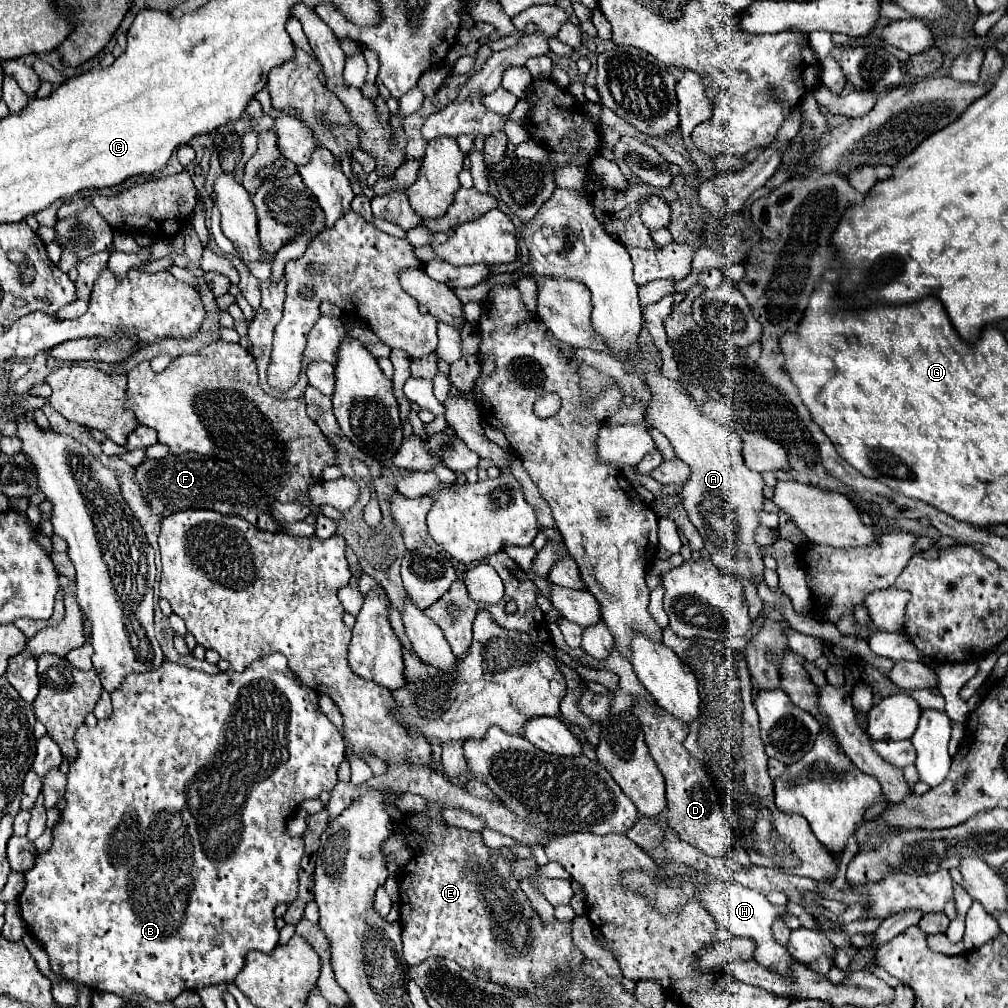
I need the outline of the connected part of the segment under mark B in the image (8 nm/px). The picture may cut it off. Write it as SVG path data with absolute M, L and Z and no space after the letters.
M279 653L255 661L243 673L225 671L217 675L207 675L203 671L165 661L159 669L149 673L127 675L111 693L111 701L111 717L97 721L95 727L87 727L83 723L75 731L73 741L77 747L77 757L67 773L67 805L59 823L53 827L51 849L37 855L33 869L25 873L27 885L19 895L25 925L45 949L55 975L61 973L65 979L83 983L95 991L107 991L121 997L139 993L163 1003L173 1001L185 989L195 991L217 983L231 983L231 979L243 969L245 955L249 951L271 953L279 943L273 909L279 903L291 903L297 897L297 873L305 853L303 835L291 837L287 833L287 821L303 801L315 799L323 791L331 791L335 787L337 767L345 759L343 737L339 729L319 711L317 693L313 693L297 679L297 675L293 675L293 671L287 667L287 659Z

